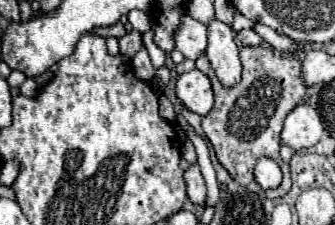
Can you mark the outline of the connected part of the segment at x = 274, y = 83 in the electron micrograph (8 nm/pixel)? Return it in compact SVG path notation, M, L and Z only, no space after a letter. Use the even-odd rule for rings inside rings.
M244 46L240 50L240 60L242 60L244 72L242 72L240 84L236 84L234 88L220 86L206 56L200 56L196 60L196 68L208 74L214 88L214 106L204 116L202 128L208 140L212 142L220 164L230 172L230 176L238 184L256 192L260 198L268 198L268 192L256 184L254 166L260 158L272 158L282 168L284 178L282 178L282 184L274 192L270 192L270 198L282 198L290 190L292 180L290 180L288 164L282 162L278 154L280 150L278 136L282 132L282 120L306 96L302 62L294 54L284 54L270 46Z

